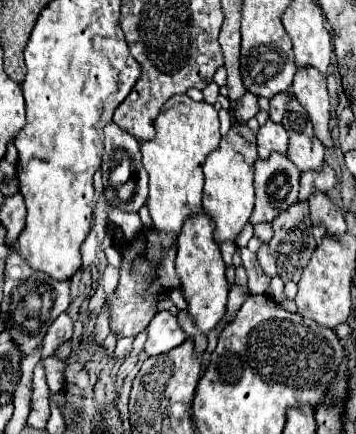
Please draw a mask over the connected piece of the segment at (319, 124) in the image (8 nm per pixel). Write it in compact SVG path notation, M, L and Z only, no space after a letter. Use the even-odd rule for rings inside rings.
M330 64L326 73L320 73L318 69L306 65L298 67L292 83L292 93L300 101L300 105L308 111L310 121L314 125L314 133L324 143L324 147L332 147L330 137L330 115L328 115L328 91L326 77L337 71L337 65Z

